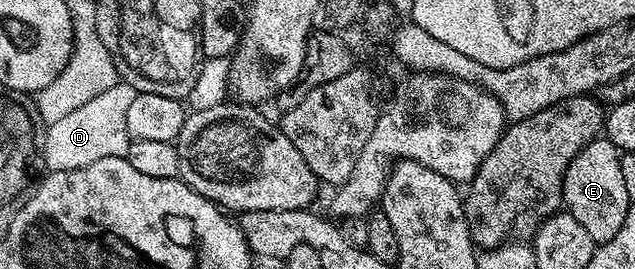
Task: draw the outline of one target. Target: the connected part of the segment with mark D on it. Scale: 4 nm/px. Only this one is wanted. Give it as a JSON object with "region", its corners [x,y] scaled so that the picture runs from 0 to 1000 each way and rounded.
{"region":[[[186,305],[156,361],[107,420],[90,457],[72,476],[68,569],[79,639],[131,628],[162,584],[192,584],[206,528],[200,494],[200,401],[206,394],[213,342],[197,309]]]}

